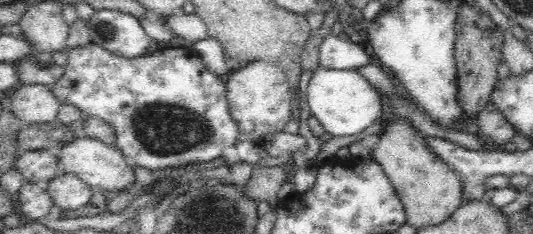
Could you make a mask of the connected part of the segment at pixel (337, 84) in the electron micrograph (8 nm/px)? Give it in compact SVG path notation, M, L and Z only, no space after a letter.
M317 69L309 82L307 97L311 114L331 137L361 135L382 115L379 91L355 70Z

